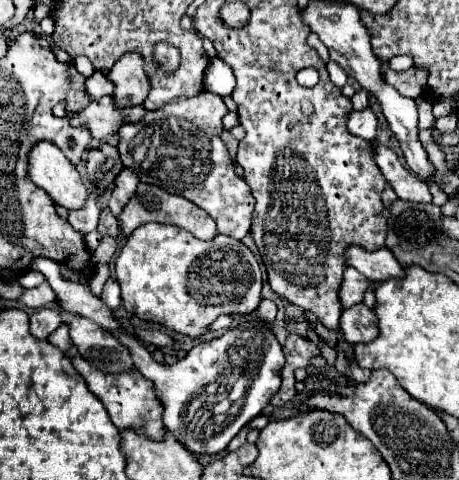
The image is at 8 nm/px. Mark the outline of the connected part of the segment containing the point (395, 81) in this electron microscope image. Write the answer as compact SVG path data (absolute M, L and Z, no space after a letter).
M413 66L413 68L405 70L405 72L387 70L385 72L385 82L395 86L401 92L401 96L417 98L427 88L427 76L429 76L427 70Z

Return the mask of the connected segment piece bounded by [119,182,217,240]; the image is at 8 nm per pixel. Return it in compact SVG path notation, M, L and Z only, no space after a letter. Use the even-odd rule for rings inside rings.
M143 182L137 184L137 190L133 194L135 196L127 202L127 206L123 208L123 212L119 216L119 230L123 232L123 236L131 236L131 232L135 228L139 228L141 224L147 224L147 222L163 222L163 224L181 226L181 228L189 230L199 240L213 240L217 236L215 220L211 220L211 216L207 216L207 212L199 210L197 204L191 204L189 200L183 200L181 196L169 194L157 186L143 184Z

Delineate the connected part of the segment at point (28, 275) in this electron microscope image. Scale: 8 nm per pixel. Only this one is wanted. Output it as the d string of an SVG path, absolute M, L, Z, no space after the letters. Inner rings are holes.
M28 270L25 274L22 274L18 282L23 288L31 289L41 284L44 280L45 277L40 272Z

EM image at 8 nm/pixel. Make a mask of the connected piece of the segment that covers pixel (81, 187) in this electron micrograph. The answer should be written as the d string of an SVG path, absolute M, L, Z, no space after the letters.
M39 142L31 150L29 178L63 208L79 210L85 206L87 188L79 172L51 142Z

